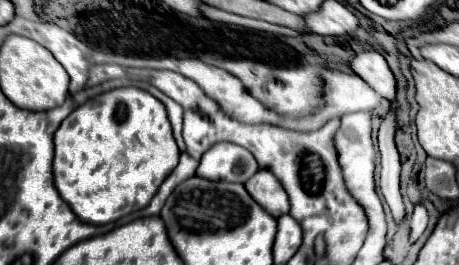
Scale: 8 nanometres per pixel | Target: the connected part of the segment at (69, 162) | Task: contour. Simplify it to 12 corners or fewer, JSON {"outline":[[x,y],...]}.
{"outline":[[115,88],[57,128],[75,216],[145,208],[179,162],[165,106]]}

